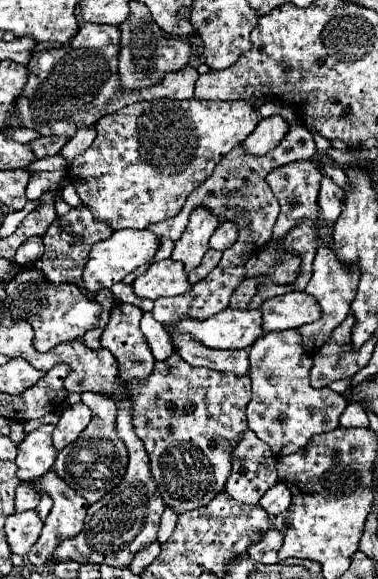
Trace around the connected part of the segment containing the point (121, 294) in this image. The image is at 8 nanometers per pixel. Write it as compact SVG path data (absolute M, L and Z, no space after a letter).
M123 282L116 283L110 289L114 298L119 303L129 303L135 305L144 312L152 311L154 302L151 300L145 301L135 296L131 285L126 285Z

